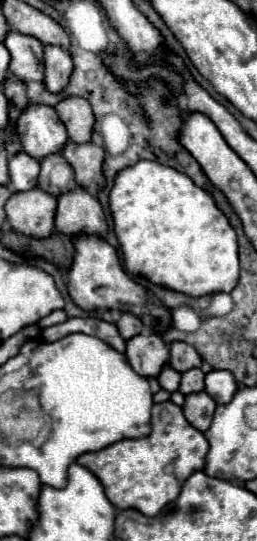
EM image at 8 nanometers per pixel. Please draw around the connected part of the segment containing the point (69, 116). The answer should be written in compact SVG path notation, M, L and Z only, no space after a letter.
M66 97L54 109L74 143L90 141L90 133L94 129L94 113L84 97Z

